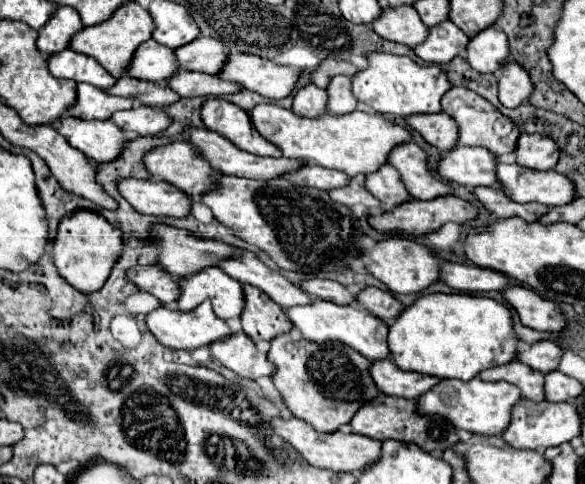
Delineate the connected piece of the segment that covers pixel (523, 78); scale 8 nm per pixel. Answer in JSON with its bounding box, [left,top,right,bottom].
[499,62,533,108]

